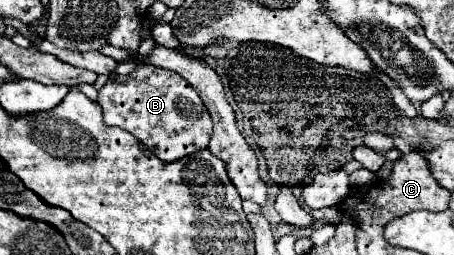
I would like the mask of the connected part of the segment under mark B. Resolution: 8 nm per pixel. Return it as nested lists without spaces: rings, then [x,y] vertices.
[[[142,63],[130,75],[118,75],[98,91],[98,103],[104,111],[104,123],[132,133],[164,163],[182,159],[194,151],[206,149],[212,135],[212,119],[202,99],[178,73]]]

